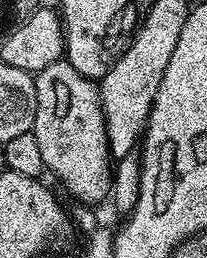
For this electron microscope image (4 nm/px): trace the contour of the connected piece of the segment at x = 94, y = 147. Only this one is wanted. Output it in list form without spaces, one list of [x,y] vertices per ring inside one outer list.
[[[67,61],[47,65],[35,75],[35,141],[43,153],[45,170],[54,175],[81,203],[108,200],[113,185],[109,142],[101,92],[94,80],[83,77]]]

